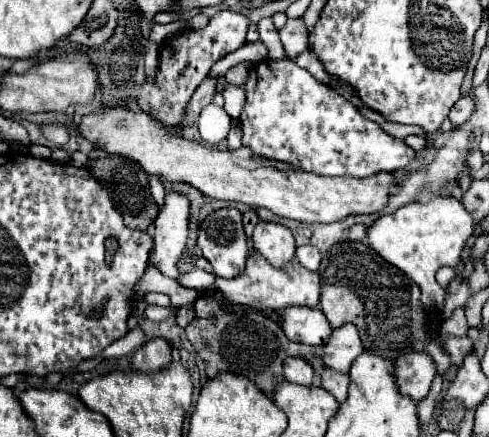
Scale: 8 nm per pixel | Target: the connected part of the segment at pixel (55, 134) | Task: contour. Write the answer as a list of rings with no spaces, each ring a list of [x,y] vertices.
[[[46,124],[44,126],[44,134],[56,146],[64,146],[66,140],[68,140],[68,132],[66,132],[64,124]]]

